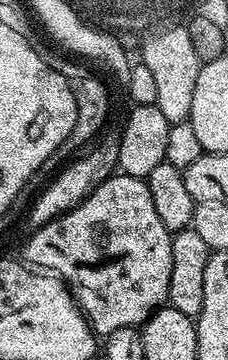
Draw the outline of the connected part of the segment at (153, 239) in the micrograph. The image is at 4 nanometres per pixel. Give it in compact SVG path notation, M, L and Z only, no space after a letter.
M125 174L112 175L103 184L96 186L96 190L92 190L92 194L88 194L88 198L84 198L84 202L77 204L71 212L57 216L52 222L48 222L44 227L31 231L29 234L31 236L30 241L26 244L25 263L35 269L45 270L47 273L57 276L69 288L70 293L74 296L74 301L78 304L78 309L86 317L86 323L89 324L90 331L94 333L95 337L105 338L121 328L141 326L152 313L157 312L167 303L168 278L172 278L172 234L166 229L164 222L160 222L160 218L156 214L156 202L152 202L152 190L148 190L143 177Z

